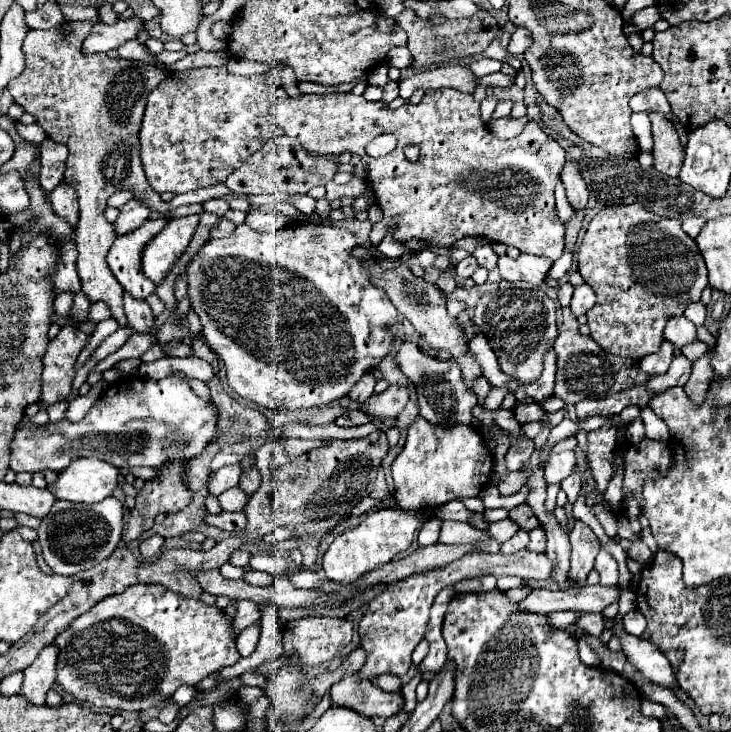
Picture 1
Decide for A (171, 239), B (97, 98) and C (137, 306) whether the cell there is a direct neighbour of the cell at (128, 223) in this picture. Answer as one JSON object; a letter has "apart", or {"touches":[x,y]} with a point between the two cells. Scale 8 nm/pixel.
{"A":"apart","B":{"touches":[144,202]},"C":"apart"}

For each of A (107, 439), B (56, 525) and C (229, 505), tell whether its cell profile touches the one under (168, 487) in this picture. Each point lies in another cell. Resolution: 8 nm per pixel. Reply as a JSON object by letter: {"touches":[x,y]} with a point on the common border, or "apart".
{"A":{"touches":[170,462]},"B":{"touches":[122,529]},"C":"apart"}

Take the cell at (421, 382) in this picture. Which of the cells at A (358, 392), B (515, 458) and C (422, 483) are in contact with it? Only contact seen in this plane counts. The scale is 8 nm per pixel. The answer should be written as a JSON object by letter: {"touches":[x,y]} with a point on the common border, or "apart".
{"A":"apart","B":"apart","C":{"touches":[442,425]}}

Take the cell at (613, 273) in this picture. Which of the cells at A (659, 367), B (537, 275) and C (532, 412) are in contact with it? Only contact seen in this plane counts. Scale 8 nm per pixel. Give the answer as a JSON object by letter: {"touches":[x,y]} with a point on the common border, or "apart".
{"A":{"touches":[653,353]},"B":"apart","C":"apart"}

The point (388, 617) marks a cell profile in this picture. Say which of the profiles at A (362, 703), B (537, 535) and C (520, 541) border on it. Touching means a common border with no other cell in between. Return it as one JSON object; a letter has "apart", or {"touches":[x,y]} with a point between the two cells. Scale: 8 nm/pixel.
{"A":{"touches":[363,678]},"B":{"touches":[535,551]},"C":{"touches":[512,553]}}

